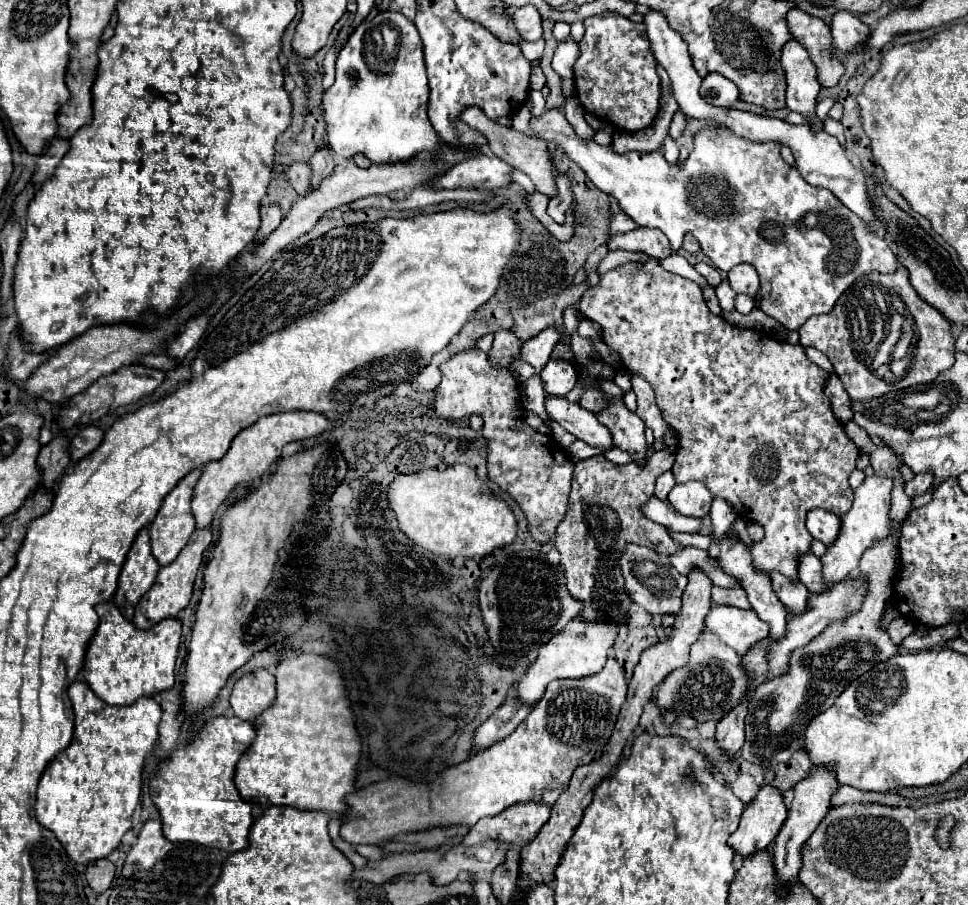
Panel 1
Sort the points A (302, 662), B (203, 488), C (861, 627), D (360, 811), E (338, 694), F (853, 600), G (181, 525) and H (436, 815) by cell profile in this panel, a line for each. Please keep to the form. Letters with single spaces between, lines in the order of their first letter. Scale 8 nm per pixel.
A E
B
C
D H
F
G

